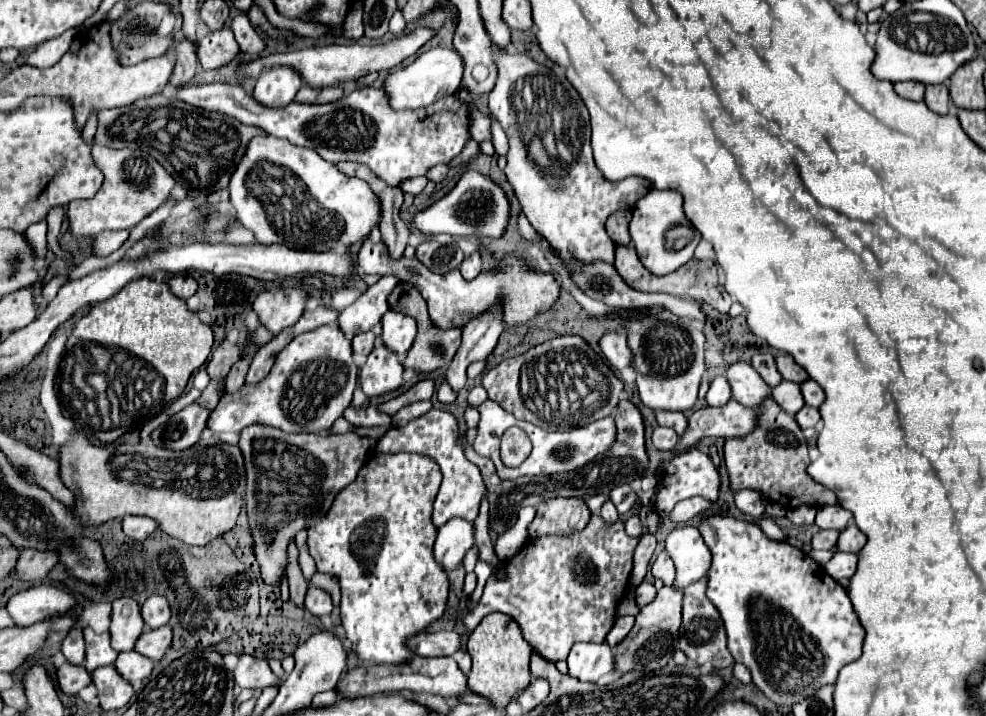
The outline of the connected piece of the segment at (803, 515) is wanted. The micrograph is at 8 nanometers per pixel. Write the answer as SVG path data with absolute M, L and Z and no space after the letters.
M797 507L791 511L791 521L795 525L813 525L815 513L817 513L815 507Z

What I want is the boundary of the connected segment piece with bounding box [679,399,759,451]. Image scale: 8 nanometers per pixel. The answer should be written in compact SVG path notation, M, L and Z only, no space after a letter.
M737 401L723 407L703 407L689 417L689 429L681 439L681 451L703 437L747 437L759 423L759 411L747 409Z

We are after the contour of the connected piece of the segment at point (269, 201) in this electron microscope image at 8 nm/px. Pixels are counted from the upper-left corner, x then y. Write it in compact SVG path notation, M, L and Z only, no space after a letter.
M255 137L247 147L239 169L233 173L229 191L233 185L231 205L235 207L237 221L255 233L257 241L263 245L287 245L291 249L301 251L331 251L351 247L353 243L363 243L373 229L379 227L381 221L381 203L371 191L371 187L357 177L349 177L341 173L335 165L327 163L315 151L295 147L289 141L279 137Z

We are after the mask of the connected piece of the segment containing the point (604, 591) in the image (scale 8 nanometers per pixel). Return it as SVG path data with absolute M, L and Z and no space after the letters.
M593 515L587 529L583 533L573 533L571 537L537 537L525 543L525 547L507 561L505 581L497 581L493 575L487 579L483 595L475 611L465 615L465 627L473 631L479 621L489 615L489 613L505 613L513 617L521 631L523 637L531 647L535 647L537 653L541 653L549 661L559 661L565 659L571 645L577 641L593 641L601 643L605 641L605 635L613 627L613 615L615 615L615 605L619 599L625 595L627 589L627 579L631 575L631 563L633 563L633 549L637 545L637 539L629 537L625 533L625 525L621 521L607 525L601 517Z

